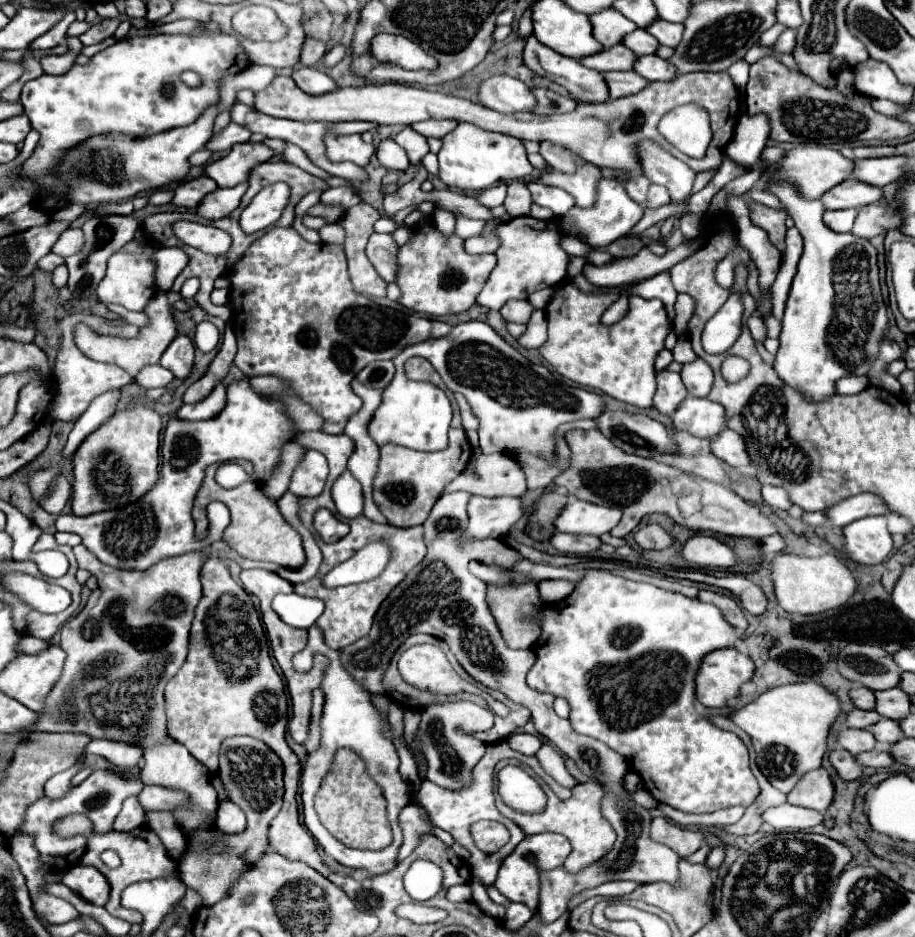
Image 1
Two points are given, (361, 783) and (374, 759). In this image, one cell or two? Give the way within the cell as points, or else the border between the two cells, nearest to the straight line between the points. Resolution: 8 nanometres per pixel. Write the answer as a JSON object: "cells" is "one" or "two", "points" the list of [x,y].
{"cells":"two","points":[[385,798],[380,785],[369,776],[366,767],[364,767],[364,760],[358,753],[349,749]]}

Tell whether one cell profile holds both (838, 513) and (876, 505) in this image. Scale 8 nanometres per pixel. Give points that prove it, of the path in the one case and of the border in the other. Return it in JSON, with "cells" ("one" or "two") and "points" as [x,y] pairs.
{"cells":"one","points":[[857,504]]}

